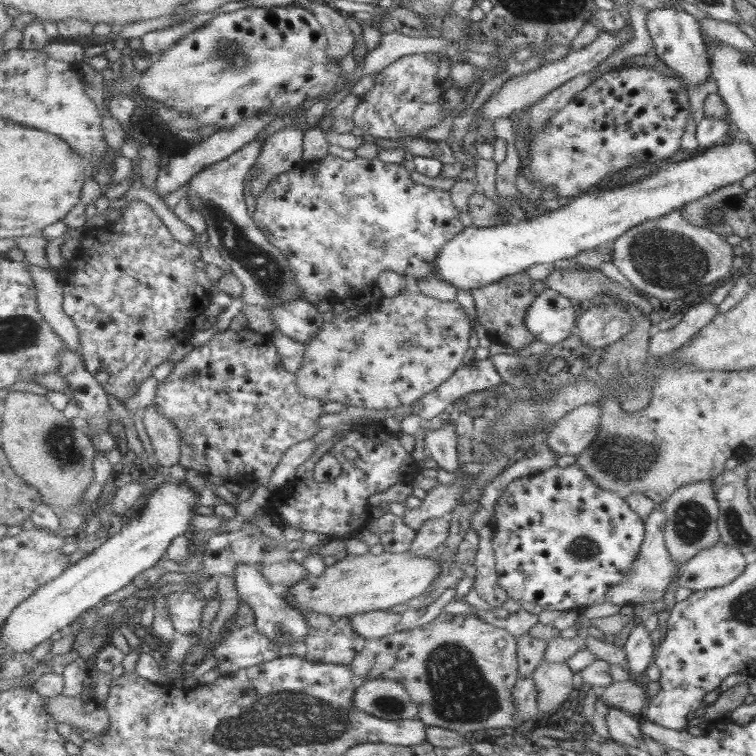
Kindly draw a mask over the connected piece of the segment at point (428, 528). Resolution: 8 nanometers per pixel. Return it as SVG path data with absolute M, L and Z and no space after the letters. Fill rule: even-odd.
M445 518L427 519L418 530L410 552L419 556L432 555L437 546L449 538L449 520Z

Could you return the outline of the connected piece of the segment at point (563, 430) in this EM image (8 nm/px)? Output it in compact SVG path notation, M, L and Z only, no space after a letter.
M583 405L578 406L575 410L568 412L562 416L553 427L547 439L547 446L553 449L553 452L559 456L583 454L585 449L593 446L597 434L599 434L601 426L602 408L597 405Z

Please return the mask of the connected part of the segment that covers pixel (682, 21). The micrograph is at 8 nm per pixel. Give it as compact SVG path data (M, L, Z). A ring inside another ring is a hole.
M665 5L660 9L649 10L646 16L646 29L652 42L655 56L676 72L682 86L697 86L710 78L710 65L706 58L705 40L701 26L691 15L677 5Z

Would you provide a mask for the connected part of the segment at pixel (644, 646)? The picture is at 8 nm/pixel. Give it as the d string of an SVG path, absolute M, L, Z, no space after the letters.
M643 622L631 630L623 650L627 656L628 674L635 683L644 685L646 681L644 672L651 664L653 646L650 641L650 633L645 631Z

